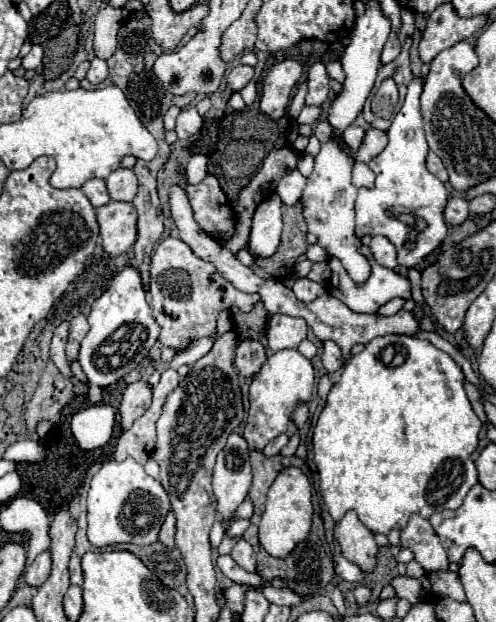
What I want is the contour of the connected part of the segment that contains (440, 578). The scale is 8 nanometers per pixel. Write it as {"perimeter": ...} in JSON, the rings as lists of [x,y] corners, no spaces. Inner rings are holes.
{"perimeter":[[[443,570],[443,572],[431,572],[427,576],[431,582],[431,590],[435,594],[447,596],[447,598],[457,600],[457,602],[467,602],[467,596],[465,596],[465,590],[463,590],[463,584],[461,584],[457,572]]]}

